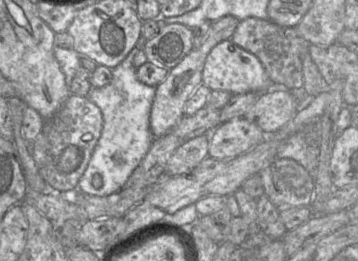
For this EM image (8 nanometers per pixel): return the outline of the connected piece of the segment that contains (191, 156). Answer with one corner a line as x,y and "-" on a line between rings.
208,135
185,141
168,160
164,174
177,176
190,173
203,159
208,157
208,146

